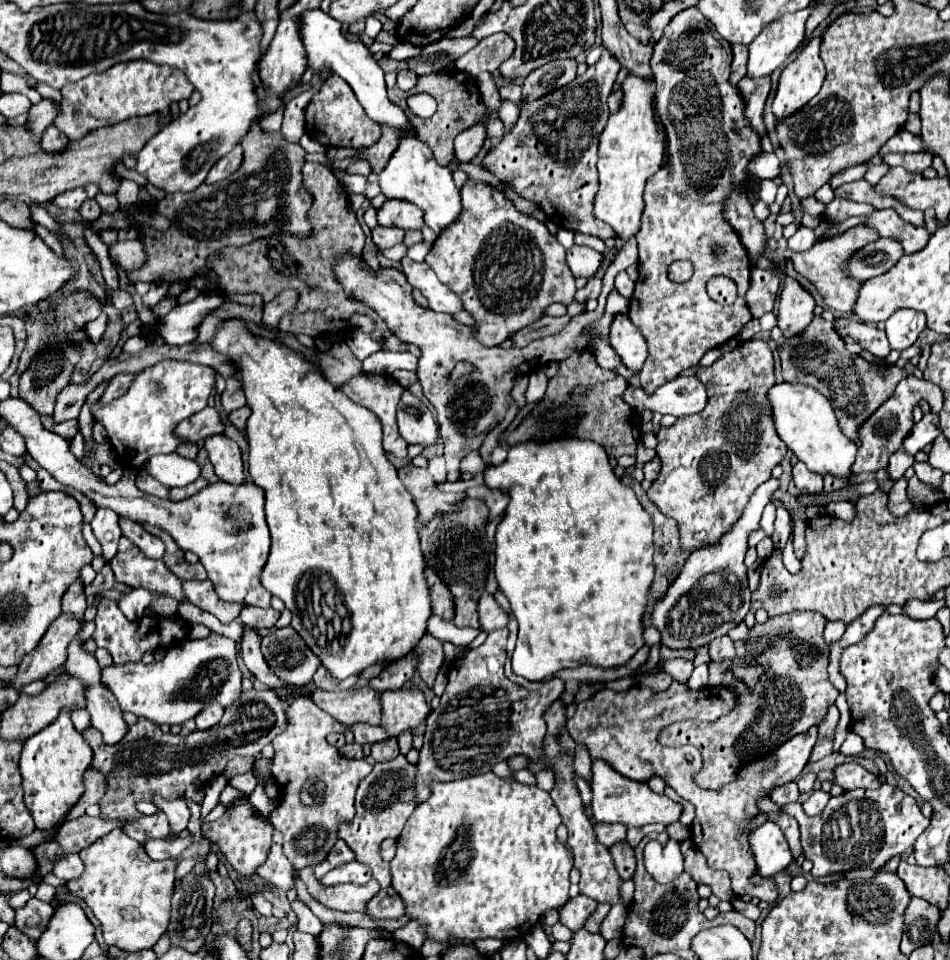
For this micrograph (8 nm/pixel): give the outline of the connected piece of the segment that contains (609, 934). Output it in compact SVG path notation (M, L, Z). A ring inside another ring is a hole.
M622 904L612 906L610 914L602 922L602 936L606 940L612 940L612 938L620 938L622 936L622 924L626 920L626 914L628 914L628 910Z

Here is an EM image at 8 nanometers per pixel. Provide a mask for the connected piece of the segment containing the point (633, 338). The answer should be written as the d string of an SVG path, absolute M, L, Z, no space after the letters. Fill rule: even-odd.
M616 316L616 320L612 322L610 344L628 370L632 372L642 370L642 364L646 362L646 356L648 356L646 340L638 332L638 328L630 322L628 316Z

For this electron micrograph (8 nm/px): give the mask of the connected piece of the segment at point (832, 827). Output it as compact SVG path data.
M882 784L876 790L848 790L830 798L818 816L806 816L802 804L786 804L782 810L790 812L790 816L794 816L800 824L802 848L806 858L814 864L814 878L856 868L880 870L892 856L910 850L930 822L922 816L920 806L912 796L888 784Z

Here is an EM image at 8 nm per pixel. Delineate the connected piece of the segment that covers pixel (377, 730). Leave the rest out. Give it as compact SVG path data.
M354 724L354 728L350 728L354 732L354 738L358 744L376 744L382 740L388 740L390 736L386 734L384 728L380 726L368 726L368 724Z

